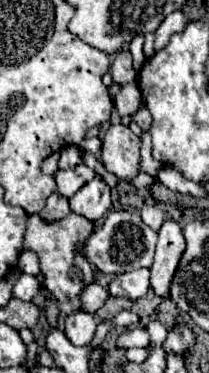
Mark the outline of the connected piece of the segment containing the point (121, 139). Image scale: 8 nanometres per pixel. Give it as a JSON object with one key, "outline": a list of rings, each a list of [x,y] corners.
{"outline":[[[112,124],[102,136],[102,156],[104,168],[118,178],[132,178],[138,174],[140,162],[140,138],[124,124]]]}

